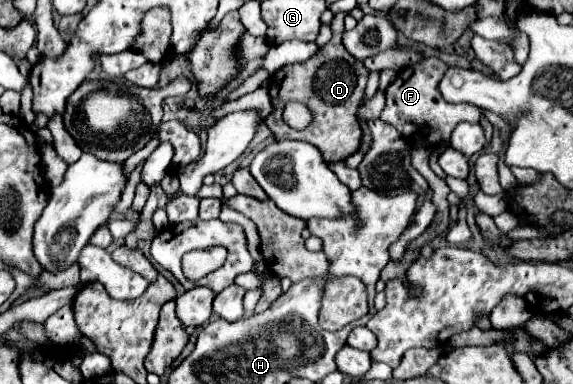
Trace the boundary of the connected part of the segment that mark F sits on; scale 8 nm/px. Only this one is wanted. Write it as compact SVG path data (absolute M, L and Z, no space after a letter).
M426 58L420 64L406 66L398 72L396 80L386 90L386 106L382 110L382 120L396 126L398 132L406 140L416 140L420 144L426 142L424 128L438 126L436 142L434 144L446 144L450 140L450 134L456 124L460 122L480 122L480 108L472 104L448 104L442 94L438 92L438 82L446 74L448 64L444 64L440 58Z

